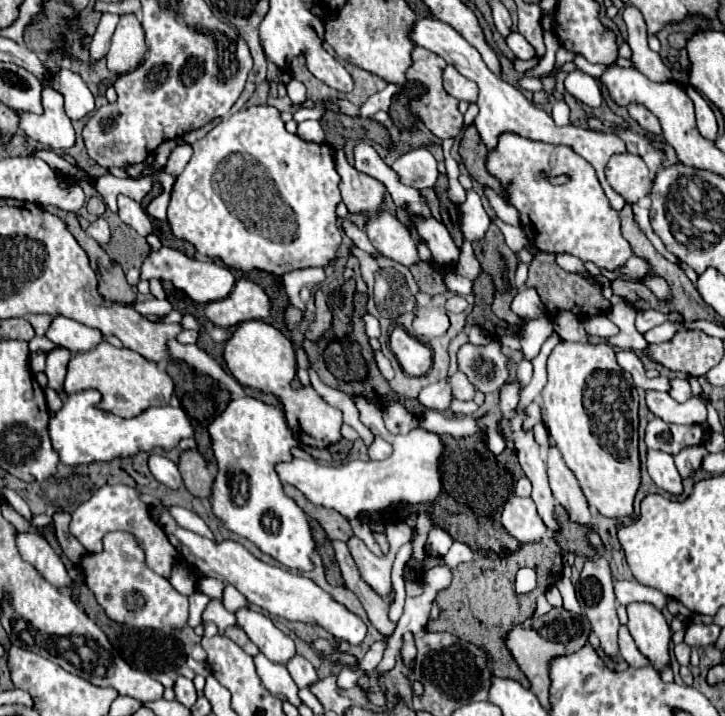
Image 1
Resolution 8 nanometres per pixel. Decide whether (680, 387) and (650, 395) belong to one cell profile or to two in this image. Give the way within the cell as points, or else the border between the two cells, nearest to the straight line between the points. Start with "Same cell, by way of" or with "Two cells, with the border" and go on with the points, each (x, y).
Two cells, with the border (668, 392), (671, 398), (674, 398), (677, 402), (680, 403), (686, 402), (687, 400), (689, 400), (689, 398), (693, 397)

